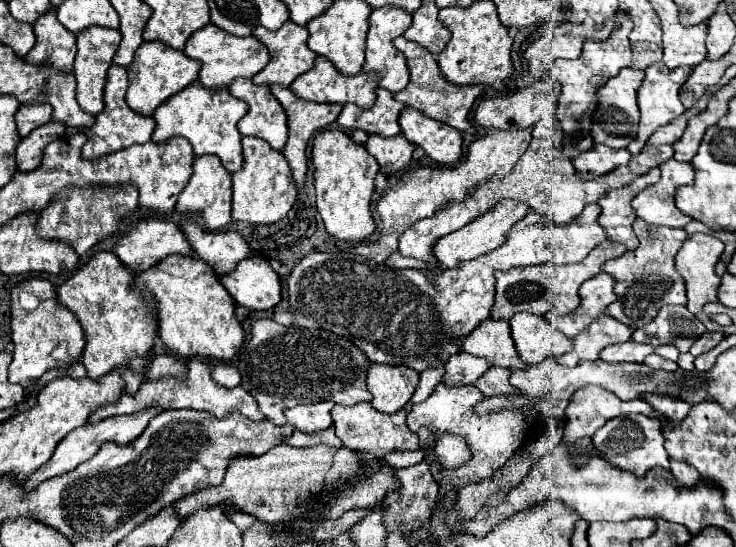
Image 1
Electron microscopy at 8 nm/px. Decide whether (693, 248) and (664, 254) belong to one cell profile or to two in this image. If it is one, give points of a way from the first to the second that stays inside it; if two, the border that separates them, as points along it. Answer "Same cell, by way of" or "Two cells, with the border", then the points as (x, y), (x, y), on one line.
Two cells, with the border (686, 307), (687, 288), (685, 287), (684, 279), (676, 272), (674, 258), (690, 234)

